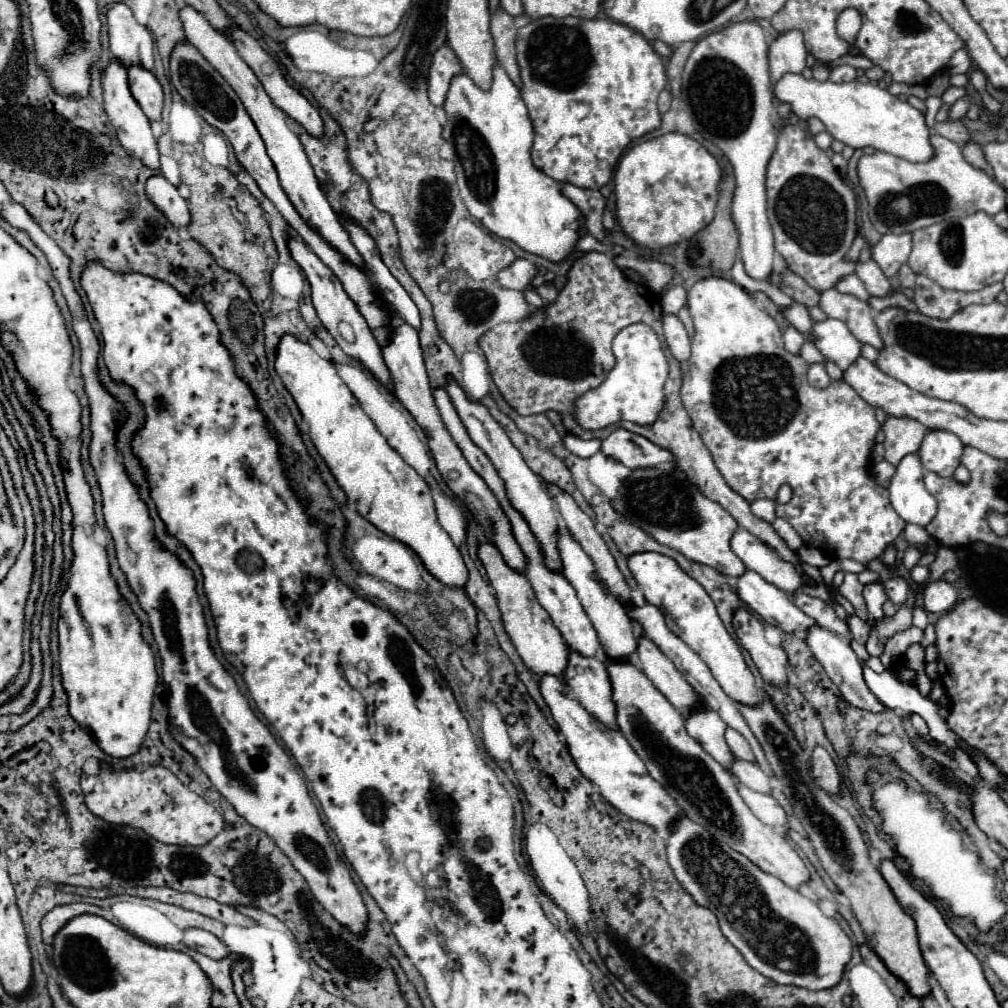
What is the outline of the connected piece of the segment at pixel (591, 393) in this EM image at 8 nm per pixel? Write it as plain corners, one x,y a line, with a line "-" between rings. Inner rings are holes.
632,324
614,338
612,352
616,364
610,370
606,382
594,390
588,390
582,394
582,398
578,398
578,402
574,402
576,422
584,430
602,430
620,420
628,420
638,426
652,426
666,404
662,386
668,376
668,362
658,336
646,324

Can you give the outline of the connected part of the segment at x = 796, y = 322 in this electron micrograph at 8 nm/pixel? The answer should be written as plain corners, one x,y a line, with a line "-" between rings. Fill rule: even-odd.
794,302
790,308
784,310
784,316
786,316
786,320
788,320
796,330
800,330
804,336
808,336
808,332
810,332
810,328
812,328
814,320
812,320
812,316
808,314
806,306

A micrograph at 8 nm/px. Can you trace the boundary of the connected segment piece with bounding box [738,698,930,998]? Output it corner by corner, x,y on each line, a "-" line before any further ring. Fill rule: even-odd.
764,698
754,708
738,706
738,710
742,712
750,730
758,738
772,772
780,778
784,786
784,796
788,798
788,802
794,808
794,814
808,832
808,838
820,858
822,868
838,886
838,890
850,900
852,912
856,914
856,920
860,922
866,934
868,948
872,948
886,964
886,968
908,986
910,994
914,994
916,998
924,998
926,994
930,994
930,972
918,948
916,924
904,912
882,874
870,862
868,846
854,818
848,814
848,810
838,806
828,792
814,784
812,776
808,774
808,754
800,748
782,714
774,708
774,704
768,698

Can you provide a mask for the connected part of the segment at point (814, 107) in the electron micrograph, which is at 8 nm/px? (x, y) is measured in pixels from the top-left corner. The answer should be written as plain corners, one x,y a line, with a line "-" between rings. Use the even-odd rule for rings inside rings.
784,74
774,84
774,98
778,102
790,104
792,114
796,114
800,120
822,120
826,132
846,146
872,146
876,150
900,156
908,162
926,162
934,154
934,148
928,140
930,130
924,122
924,114
912,108
906,100
892,96
886,88
880,88
876,84
862,84
856,80
836,84
832,80
808,80
802,74

